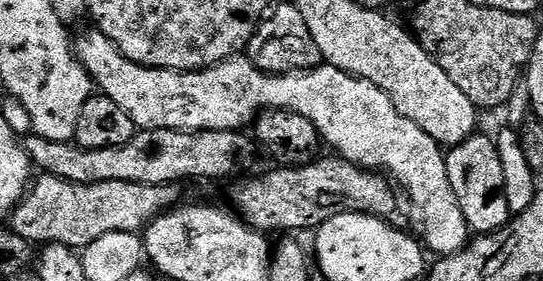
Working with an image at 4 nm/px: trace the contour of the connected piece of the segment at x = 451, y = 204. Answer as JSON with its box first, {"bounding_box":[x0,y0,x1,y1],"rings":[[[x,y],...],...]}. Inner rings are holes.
{"bounding_box":[76,28,472,254],"rings":[[[90,28],[79,38],[77,35],[76,53],[90,73],[91,83],[124,108],[138,130],[241,131],[263,110],[300,112],[300,116],[314,122],[319,139],[334,149],[331,151],[357,166],[389,176],[406,189],[410,214],[429,253],[455,254],[471,241],[472,231],[448,180],[443,147],[399,112],[390,97],[368,80],[329,64],[292,74],[265,74],[246,56],[230,58],[207,70],[157,70],[128,60],[97,28]]]}

